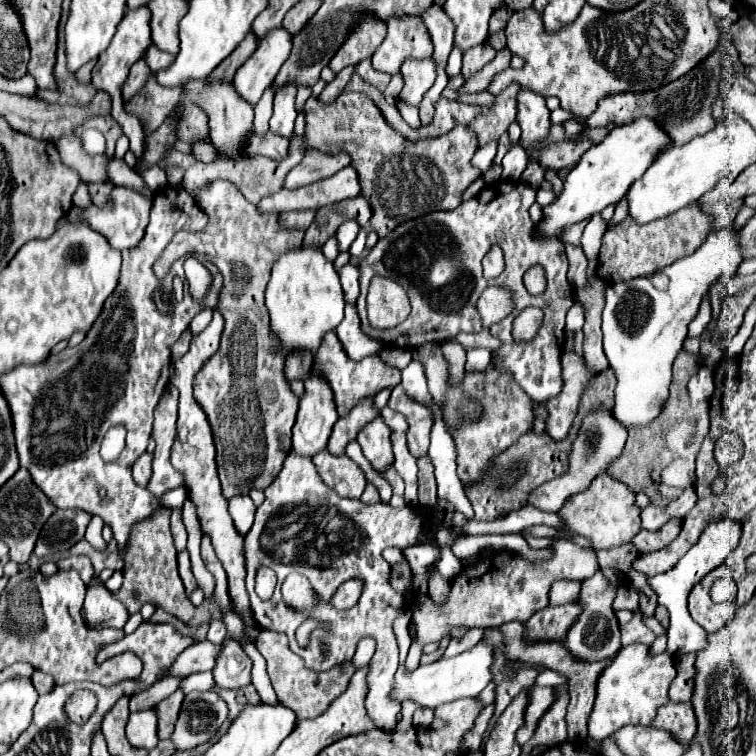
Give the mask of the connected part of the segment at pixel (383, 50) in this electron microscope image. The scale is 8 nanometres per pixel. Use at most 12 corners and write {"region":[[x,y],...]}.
{"region":[[387,17],[387,37],[371,57],[399,73],[407,57],[427,57],[433,43],[419,17]]}

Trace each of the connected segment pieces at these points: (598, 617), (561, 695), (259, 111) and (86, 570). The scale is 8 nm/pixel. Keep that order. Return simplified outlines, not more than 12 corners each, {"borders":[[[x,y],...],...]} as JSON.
{"borders":[[[601,571],[583,581],[587,605],[565,647],[595,663],[621,647],[617,585]],[[555,687],[555,701],[541,717],[533,737],[521,747],[565,741],[569,693]],[[273,89],[255,105],[255,133],[265,137],[273,115]],[[89,557],[57,561],[59,571],[75,569],[85,583],[93,579]]]}

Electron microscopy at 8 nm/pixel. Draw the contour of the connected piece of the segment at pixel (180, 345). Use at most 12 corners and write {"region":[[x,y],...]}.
{"region":[[188,328],[171,348],[172,359],[189,350],[192,332]]}

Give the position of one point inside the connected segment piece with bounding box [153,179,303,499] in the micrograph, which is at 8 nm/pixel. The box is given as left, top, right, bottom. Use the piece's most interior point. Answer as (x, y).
(250, 405)

